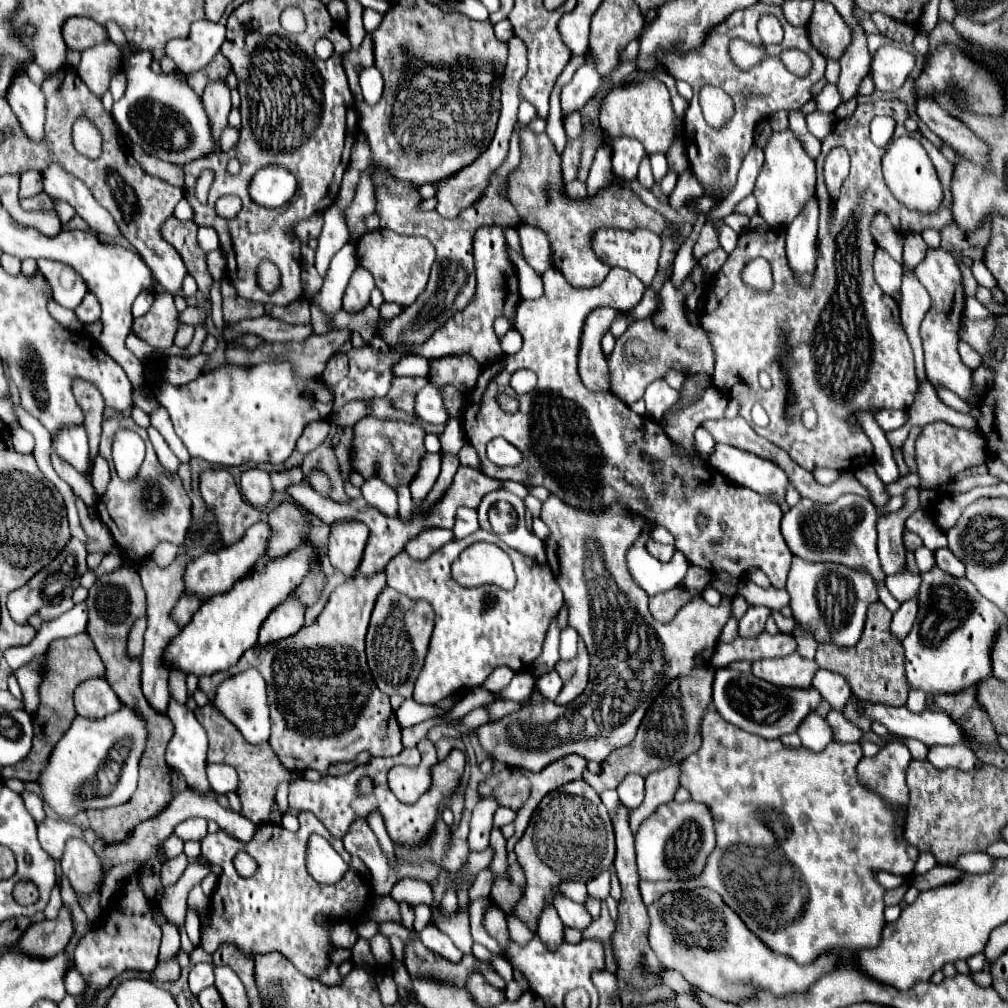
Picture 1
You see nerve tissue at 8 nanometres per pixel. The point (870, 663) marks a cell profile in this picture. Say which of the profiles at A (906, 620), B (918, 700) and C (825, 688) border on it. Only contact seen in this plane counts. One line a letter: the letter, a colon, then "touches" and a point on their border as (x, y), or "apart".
A: touches (890, 630)
B: touches (908, 696)
C: touches (839, 674)

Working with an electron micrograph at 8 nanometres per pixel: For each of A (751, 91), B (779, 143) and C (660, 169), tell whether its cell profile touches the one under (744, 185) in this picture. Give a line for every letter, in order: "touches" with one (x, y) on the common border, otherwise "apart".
A: touches (739, 169)
B: touches (760, 170)
C: apart

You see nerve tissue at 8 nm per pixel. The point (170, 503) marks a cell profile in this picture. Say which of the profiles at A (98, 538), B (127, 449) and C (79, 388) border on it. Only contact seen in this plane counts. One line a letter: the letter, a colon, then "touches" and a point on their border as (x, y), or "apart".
A: touches (107, 528)
B: touches (112, 456)
C: touches (100, 438)

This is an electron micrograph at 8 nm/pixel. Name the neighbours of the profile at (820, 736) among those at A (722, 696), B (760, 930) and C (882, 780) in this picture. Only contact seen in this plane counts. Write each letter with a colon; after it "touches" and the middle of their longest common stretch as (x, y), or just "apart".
A: touches (803, 719)
B: touches (814, 750)
C: apart

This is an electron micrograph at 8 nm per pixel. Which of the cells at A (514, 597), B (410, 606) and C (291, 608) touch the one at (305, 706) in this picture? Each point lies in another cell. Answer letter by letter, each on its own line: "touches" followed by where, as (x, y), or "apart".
A: touches (386, 577)
B: touches (364, 647)
C: touches (282, 638)

